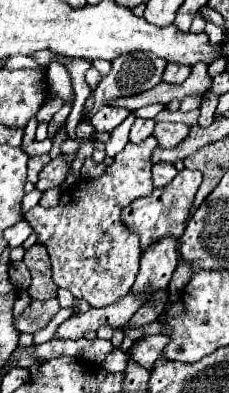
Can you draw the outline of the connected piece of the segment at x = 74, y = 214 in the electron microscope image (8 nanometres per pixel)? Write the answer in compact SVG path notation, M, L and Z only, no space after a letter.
M149 136L141 144L127 144L117 156L111 166L105 168L105 172L91 180L81 180L73 186L69 186L55 208L41 208L35 206L25 214L25 222L31 224L31 228L37 232L37 244L45 246L51 258L51 274L57 286L71 290L71 294L79 300L89 302L91 306L109 306L117 302L121 296L131 292L131 286L135 282L137 270L139 270L139 258L141 258L141 246L139 236L135 236L121 220L121 212L125 206L129 206L133 200L141 196L149 196L153 192L151 182L151 152L157 148L157 140Z

